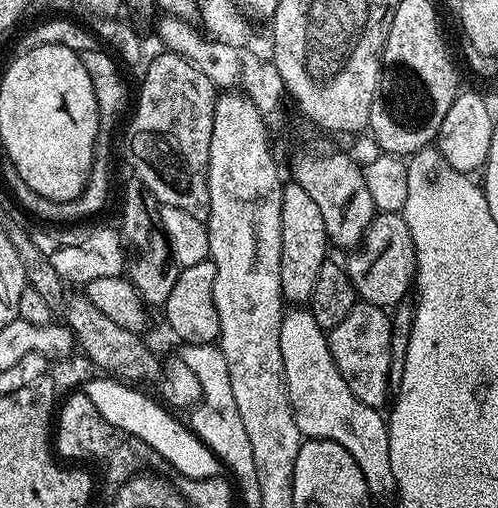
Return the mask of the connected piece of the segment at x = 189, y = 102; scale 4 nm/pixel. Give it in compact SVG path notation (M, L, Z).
M161 53L150 64L147 62L146 76L138 91L138 104L133 104L134 116L126 127L126 151L130 154L133 178L139 179L151 196L154 195L163 207L184 209L191 217L207 220L210 217L210 190L208 169L210 168L210 146L212 145L212 121L214 106L219 92L216 86L196 65L184 57Z

